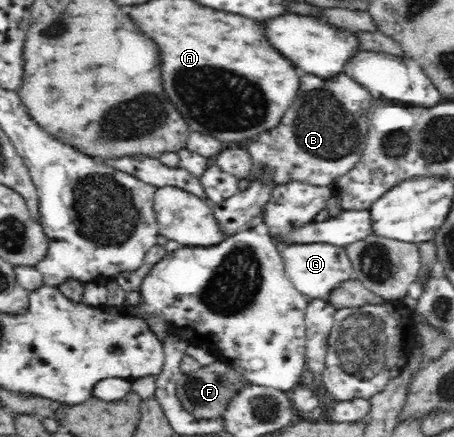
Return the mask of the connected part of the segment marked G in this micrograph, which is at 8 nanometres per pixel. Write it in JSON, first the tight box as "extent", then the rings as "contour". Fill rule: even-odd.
{"extent":[278,244,353,300],"contour":[[[297,244],[278,246],[286,277],[307,300],[324,300],[346,280],[352,279],[353,264],[345,249],[329,244]]]}

